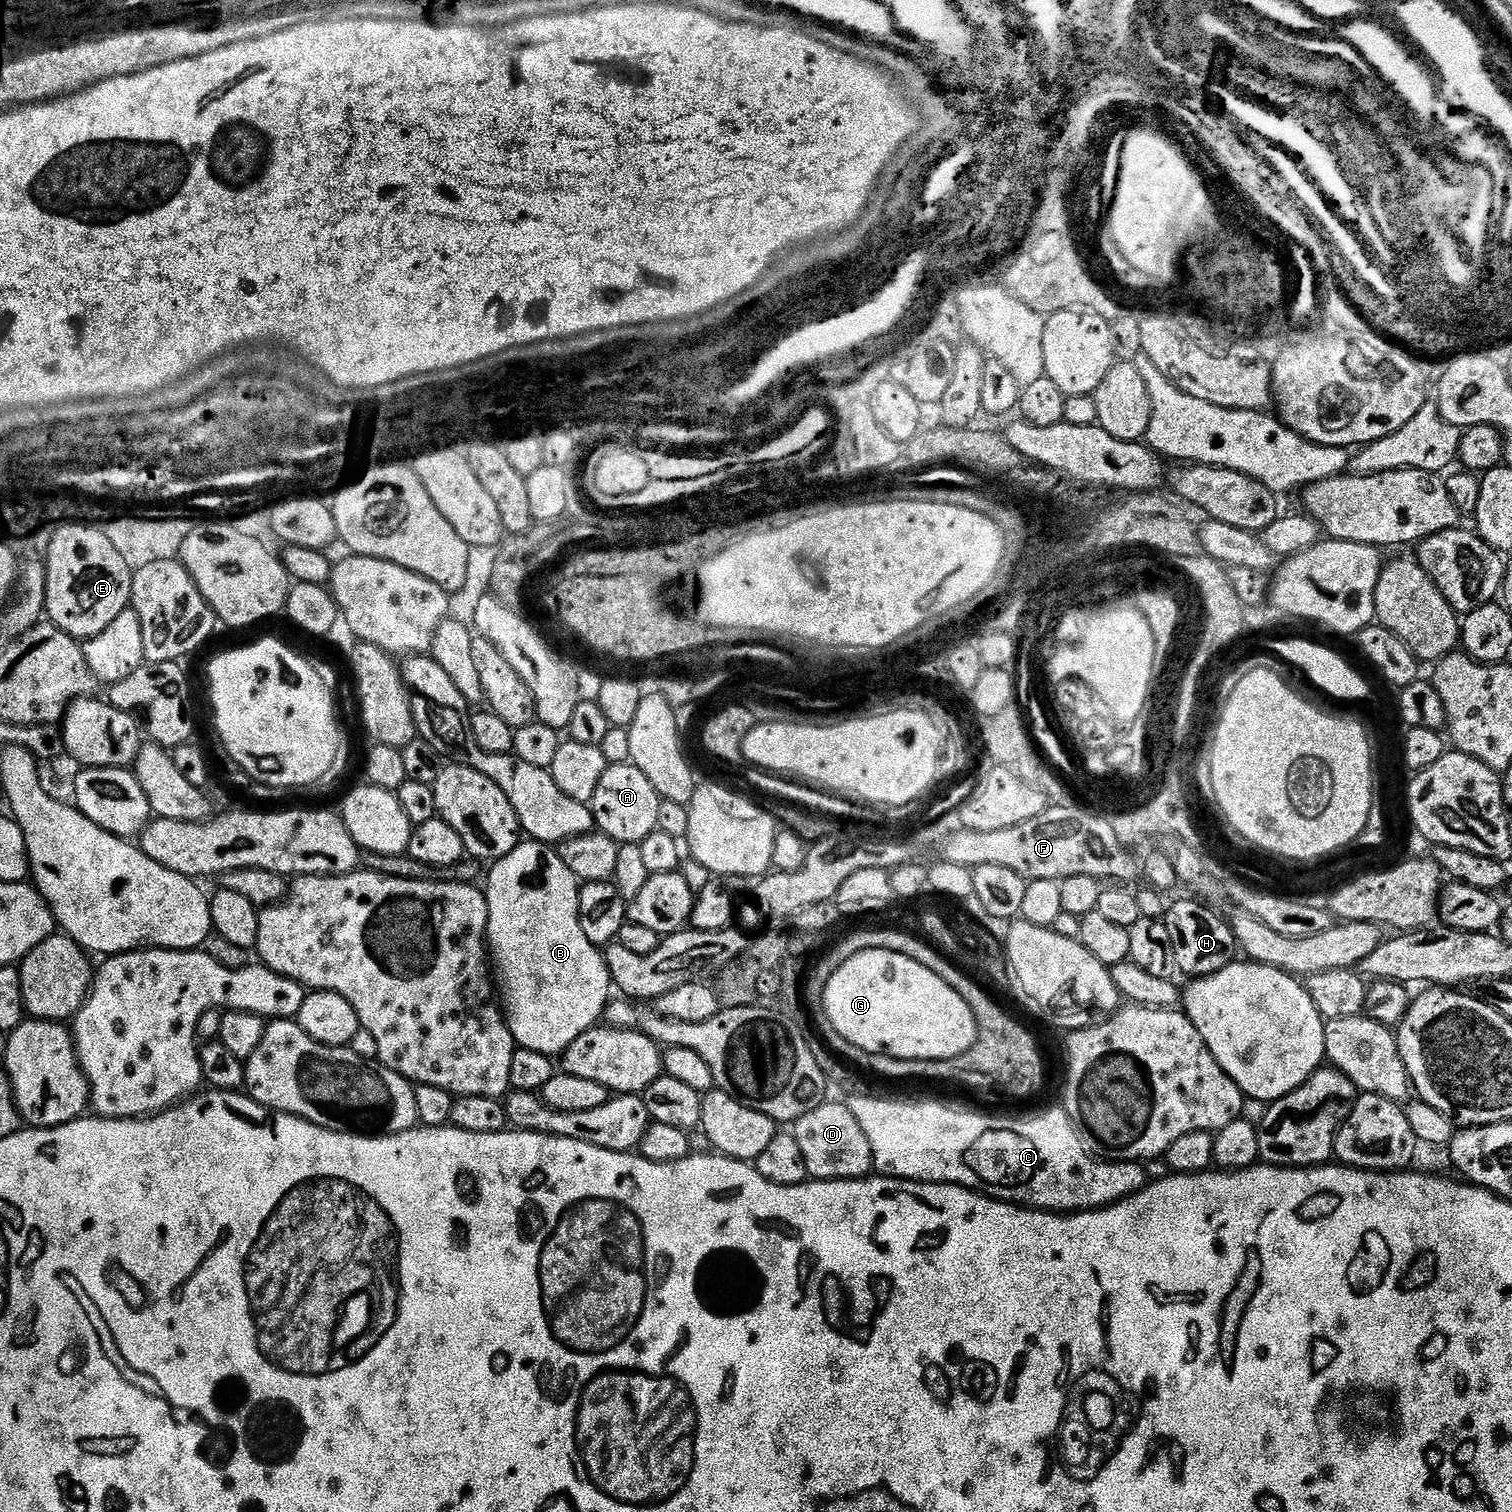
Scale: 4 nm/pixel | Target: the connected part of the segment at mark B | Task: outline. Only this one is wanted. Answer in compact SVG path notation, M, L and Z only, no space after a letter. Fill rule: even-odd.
M525 839L510 854L487 869L488 934L486 947L494 965L494 984L502 1001L508 1029L519 1047L556 1058L586 1030L597 1027L614 992L605 953L586 938L580 921L581 881L570 874L566 862L551 844Z

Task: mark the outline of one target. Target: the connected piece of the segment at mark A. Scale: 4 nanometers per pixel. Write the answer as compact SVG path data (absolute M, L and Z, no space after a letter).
M629 763L609 764L606 774L602 774L598 782L598 790L594 790L594 798L590 805L592 817L596 820L596 828L604 832L610 838L614 838L616 843L622 844L639 844L645 840L651 832L658 829L658 806L660 805L660 795L650 786L650 778L638 770L638 766Z

